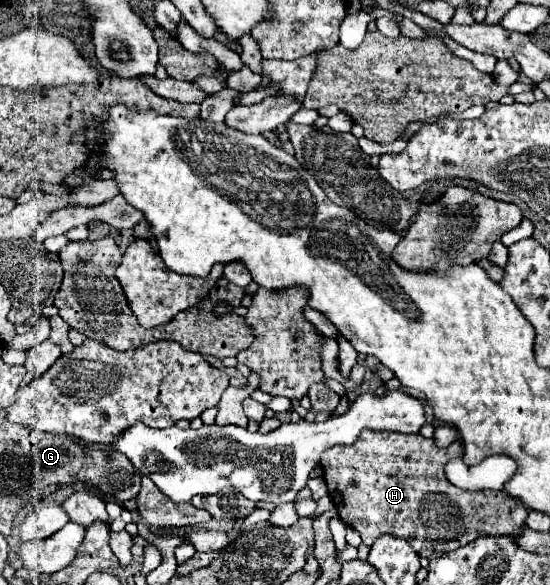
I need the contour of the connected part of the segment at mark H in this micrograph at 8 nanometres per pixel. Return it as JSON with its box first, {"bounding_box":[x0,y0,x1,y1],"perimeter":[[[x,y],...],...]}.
{"bounding_box":[320,430,528,560],"perimeter":[[[362,430],[362,434],[354,444],[328,448],[320,458],[320,464],[324,470],[328,492],[338,508],[340,518],[346,522],[346,526],[360,532],[362,542],[366,546],[372,546],[384,534],[392,534],[408,540],[408,544],[418,556],[432,560],[460,546],[466,546],[468,542],[474,542],[480,536],[520,538],[522,530],[526,528],[526,516],[528,516],[528,508],[520,500],[496,490],[466,494],[466,490],[458,490],[450,486],[450,482],[446,482],[442,466],[450,458],[458,456],[462,456],[462,444],[458,440],[448,448],[438,448],[432,438],[428,440],[420,434]]]}

